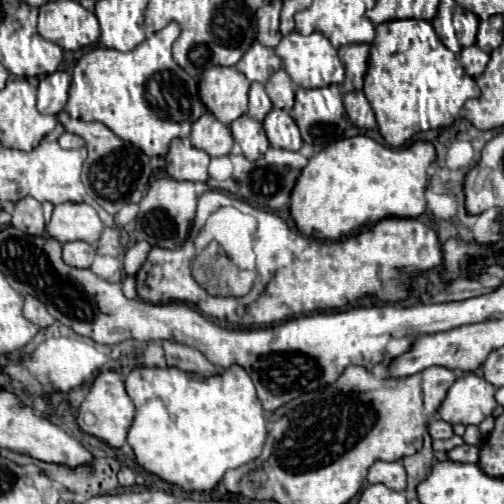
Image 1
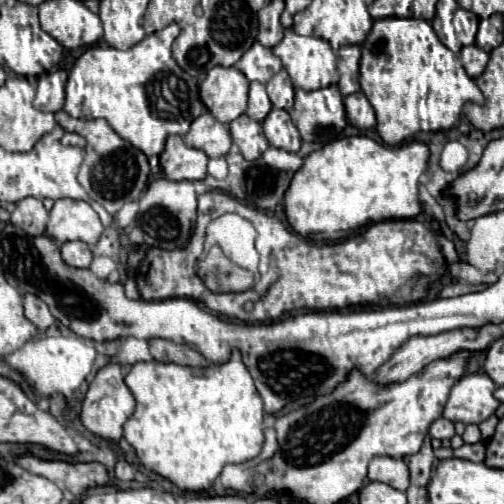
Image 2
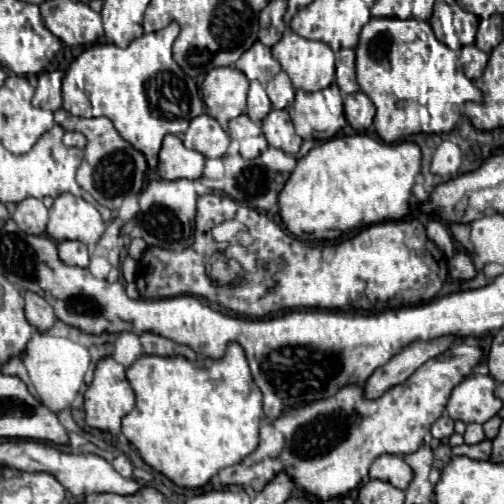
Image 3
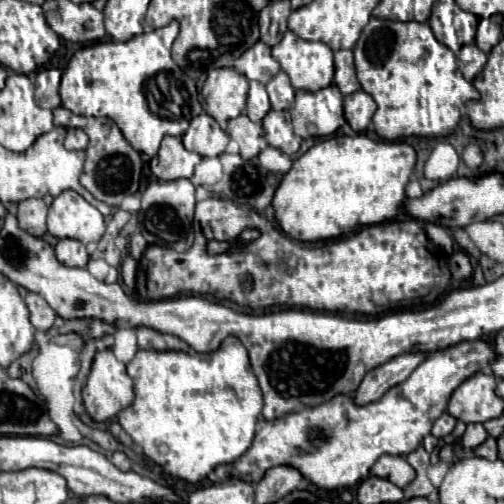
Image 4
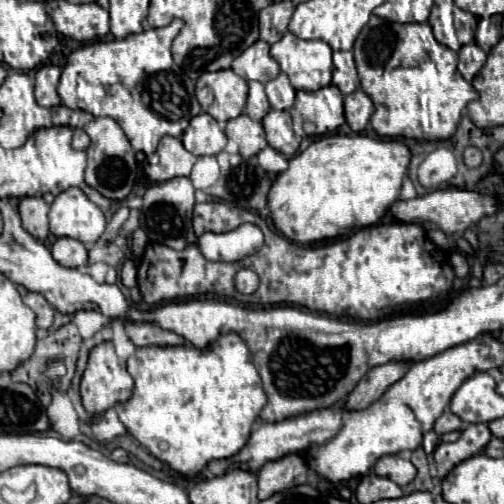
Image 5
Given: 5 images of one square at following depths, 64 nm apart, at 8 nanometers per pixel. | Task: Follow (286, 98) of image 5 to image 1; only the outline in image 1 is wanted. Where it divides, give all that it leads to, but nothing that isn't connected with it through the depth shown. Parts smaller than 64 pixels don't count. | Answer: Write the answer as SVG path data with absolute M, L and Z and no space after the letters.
M278 70L272 74L272 78L266 82L266 92L276 108L290 110L294 106L294 84L286 70Z

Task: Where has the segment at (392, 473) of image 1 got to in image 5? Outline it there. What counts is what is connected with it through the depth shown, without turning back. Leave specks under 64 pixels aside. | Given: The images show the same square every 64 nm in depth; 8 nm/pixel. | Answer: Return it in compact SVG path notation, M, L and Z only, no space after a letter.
M398 454L394 456L382 456L376 466L374 466L374 472L378 476L384 476L384 478L390 478L392 482L400 484L400 486L406 486L408 482L414 480L416 476L416 468L414 464L408 460L408 458L402 458Z

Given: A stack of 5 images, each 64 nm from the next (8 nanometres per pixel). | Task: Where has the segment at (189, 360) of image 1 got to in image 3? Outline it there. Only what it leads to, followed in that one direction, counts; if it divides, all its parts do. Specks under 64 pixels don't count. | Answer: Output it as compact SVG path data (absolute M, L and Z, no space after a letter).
M144 332L140 334L140 342L142 342L142 348L146 354L156 354L156 356L186 356L190 360L196 358L196 354L184 346L184 344L178 344L170 338L164 338L164 336L158 336L158 334L152 334L152 332Z

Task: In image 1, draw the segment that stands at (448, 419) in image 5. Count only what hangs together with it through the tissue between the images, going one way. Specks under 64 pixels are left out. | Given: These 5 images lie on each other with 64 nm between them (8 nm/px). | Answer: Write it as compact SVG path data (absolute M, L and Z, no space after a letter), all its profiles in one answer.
M434 420L432 424L430 424L430 436L432 438L452 438L454 436L454 432L452 432L452 424L448 424L448 422L444 422L444 420Z

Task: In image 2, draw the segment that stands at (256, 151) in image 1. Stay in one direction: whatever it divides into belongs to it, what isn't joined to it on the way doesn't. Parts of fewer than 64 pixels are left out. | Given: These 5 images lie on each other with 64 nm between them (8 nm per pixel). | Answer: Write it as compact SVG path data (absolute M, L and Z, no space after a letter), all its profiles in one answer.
M246 114L230 122L230 134L232 134L232 140L240 146L240 152L246 160L260 158L262 152L270 146L264 136L262 124L250 120Z

